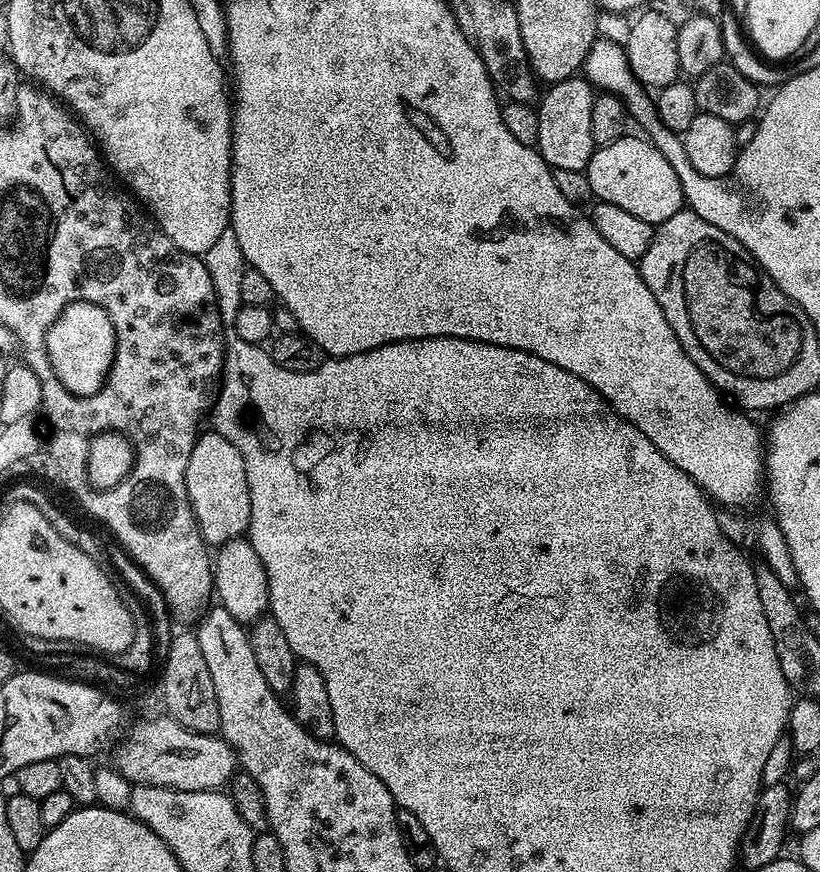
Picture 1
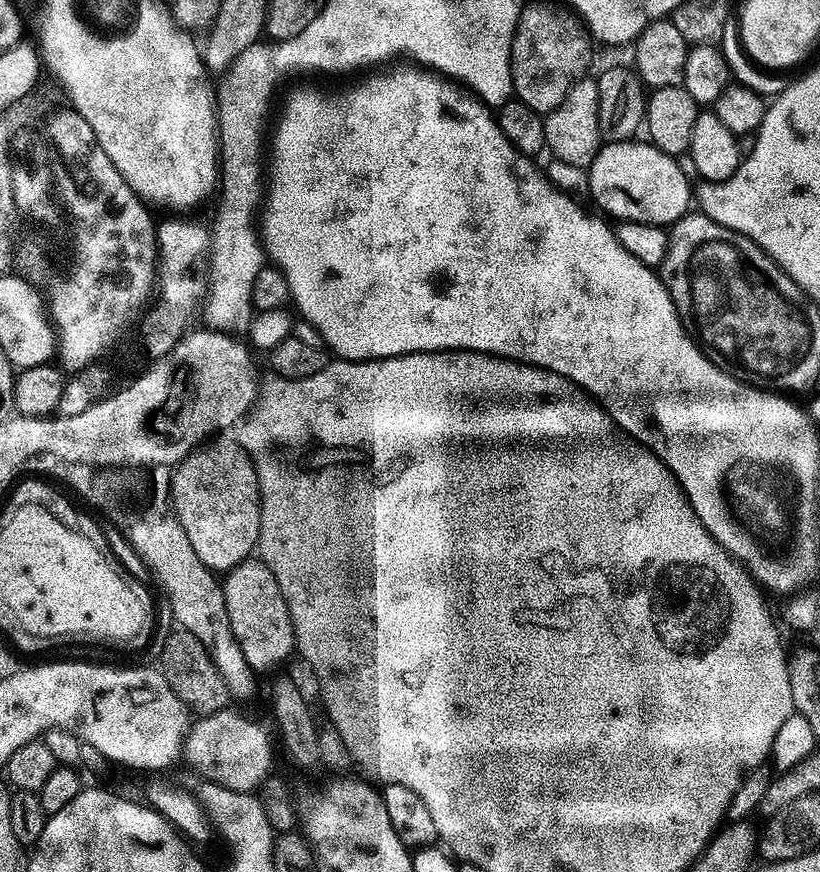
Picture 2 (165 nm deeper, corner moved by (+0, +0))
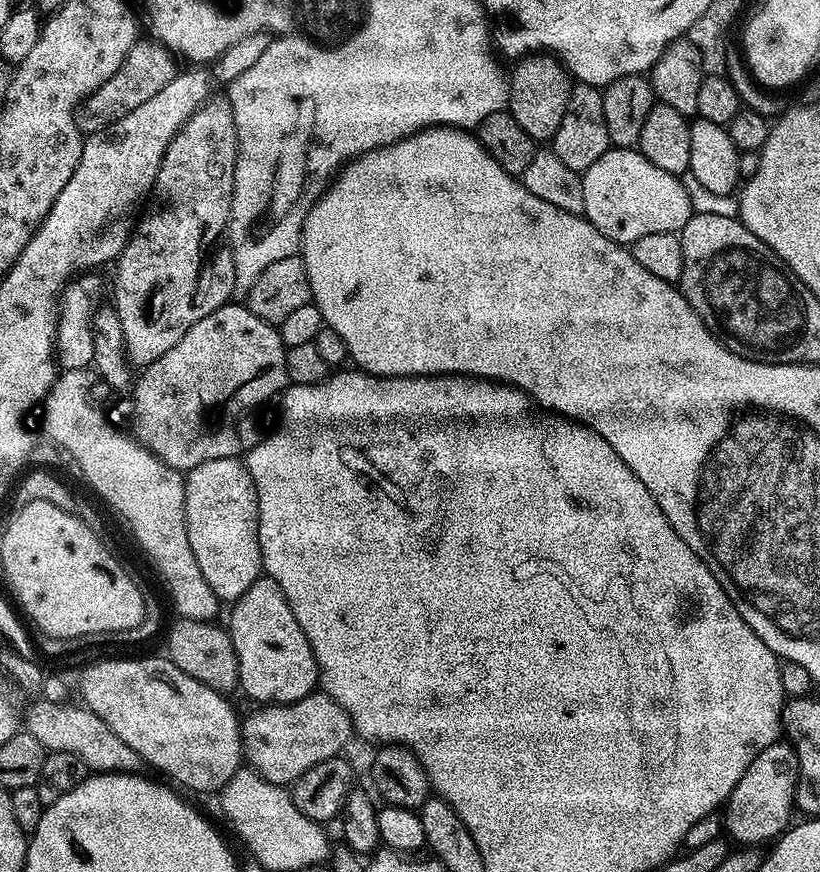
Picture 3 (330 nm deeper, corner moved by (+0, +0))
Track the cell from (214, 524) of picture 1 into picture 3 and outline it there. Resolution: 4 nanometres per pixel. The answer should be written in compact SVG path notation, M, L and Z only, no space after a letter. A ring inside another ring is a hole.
M237 457L211 459L191 469L185 475L184 513L190 550L198 558L202 578L210 582L210 590L221 602L234 602L254 586L262 574L262 522L258 518L258 494L247 465Z

